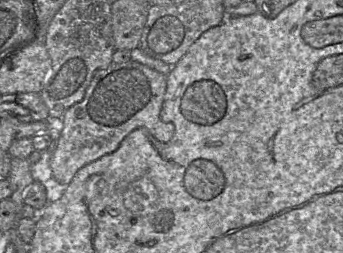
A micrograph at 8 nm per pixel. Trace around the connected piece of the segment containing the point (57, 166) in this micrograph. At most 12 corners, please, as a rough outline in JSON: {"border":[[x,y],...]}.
{"border":[[131,59],[96,71],[67,109],[50,162],[68,185],[160,119],[167,78]]}

